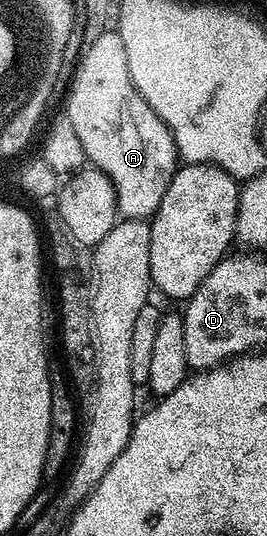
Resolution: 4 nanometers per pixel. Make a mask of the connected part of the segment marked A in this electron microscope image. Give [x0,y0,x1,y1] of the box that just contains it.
[64,32,179,219]

